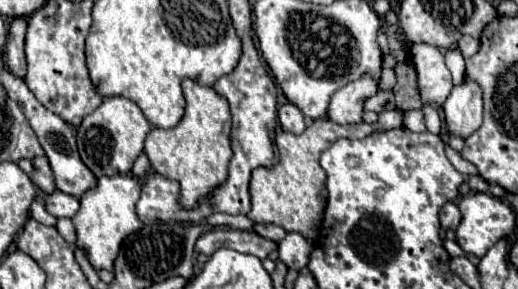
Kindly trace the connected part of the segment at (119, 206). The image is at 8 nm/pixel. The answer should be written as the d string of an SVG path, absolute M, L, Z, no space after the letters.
M115 174L97 178L97 184L79 198L81 208L73 216L73 226L77 230L77 246L85 250L93 268L113 270L113 262L123 238L143 226L143 222L135 214L139 192L141 184L137 178L133 178L131 174Z

